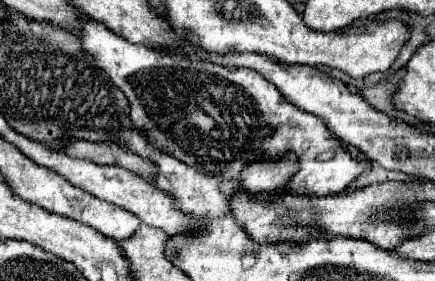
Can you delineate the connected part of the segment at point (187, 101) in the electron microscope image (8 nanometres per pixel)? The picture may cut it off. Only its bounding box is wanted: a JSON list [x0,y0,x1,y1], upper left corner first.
[79,20,365,196]

